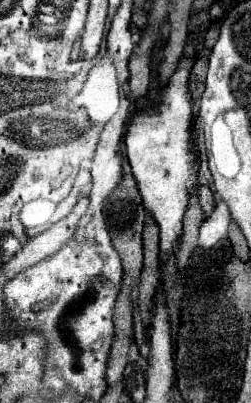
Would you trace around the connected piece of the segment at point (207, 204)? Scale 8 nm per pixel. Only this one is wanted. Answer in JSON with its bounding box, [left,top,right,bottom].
[199,186,215,220]

